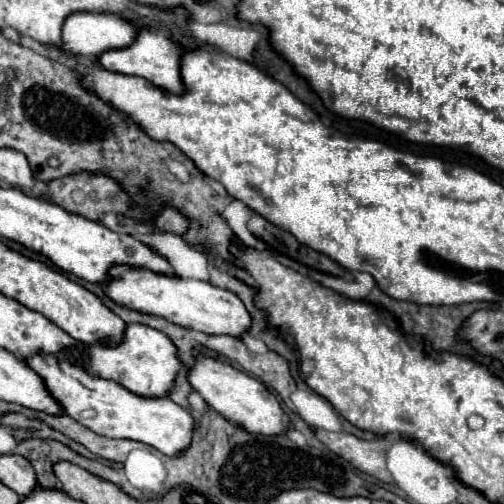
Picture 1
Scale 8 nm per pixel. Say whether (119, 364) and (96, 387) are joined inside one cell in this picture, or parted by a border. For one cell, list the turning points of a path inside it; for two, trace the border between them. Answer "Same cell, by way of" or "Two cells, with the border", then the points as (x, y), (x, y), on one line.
Two cells, with the border (86, 368), (96, 376), (123, 385), (125, 389), (139, 397), (159, 398), (169, 396)

